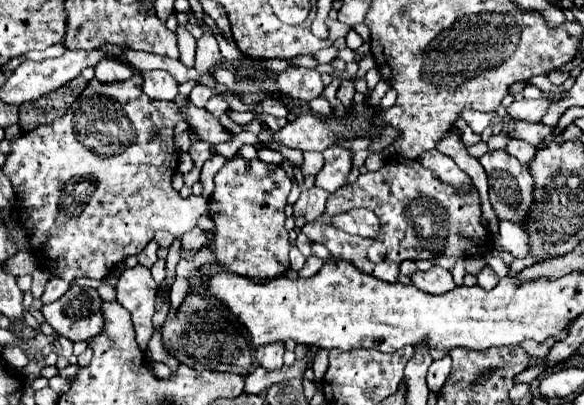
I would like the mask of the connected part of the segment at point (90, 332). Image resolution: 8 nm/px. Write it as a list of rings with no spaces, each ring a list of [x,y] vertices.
[[[71,287],[61,299],[43,305],[41,313],[45,321],[71,341],[87,341],[101,333],[103,315],[99,311],[101,297],[95,289]]]

